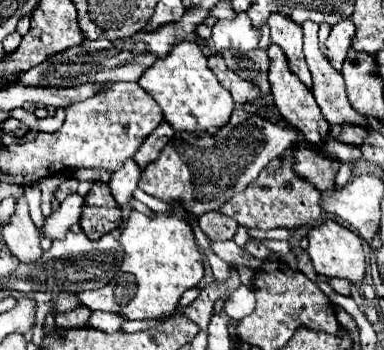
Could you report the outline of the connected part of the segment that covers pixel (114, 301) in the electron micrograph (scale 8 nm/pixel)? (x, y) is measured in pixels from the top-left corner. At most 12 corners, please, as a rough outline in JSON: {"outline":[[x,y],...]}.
{"outline":[[182,201],[132,211],[124,261],[92,311],[158,319],[204,275]]}

